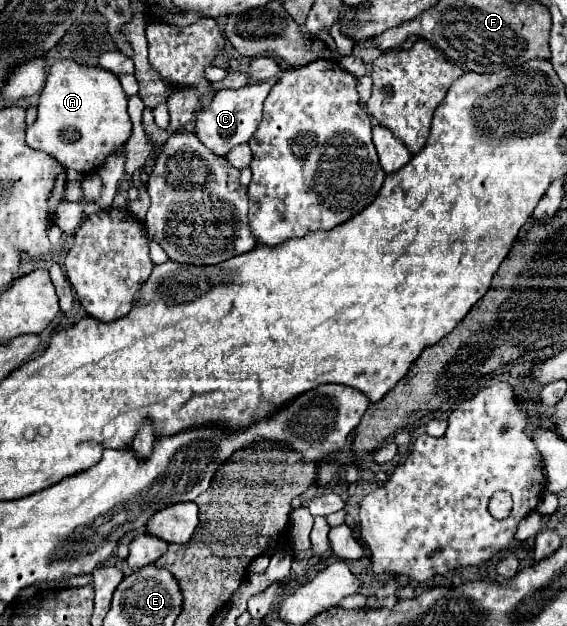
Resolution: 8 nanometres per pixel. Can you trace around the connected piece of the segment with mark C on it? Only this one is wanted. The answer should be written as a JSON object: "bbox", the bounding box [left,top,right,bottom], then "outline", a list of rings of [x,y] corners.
{"bbox":[196,83,270,155],"outline":[[[250,83],[242,89],[222,89],[216,93],[214,101],[200,109],[196,115],[196,135],[198,139],[216,155],[228,155],[228,151],[240,143],[248,143],[250,135],[258,129],[262,119],[262,103],[270,91],[270,83]]]}

